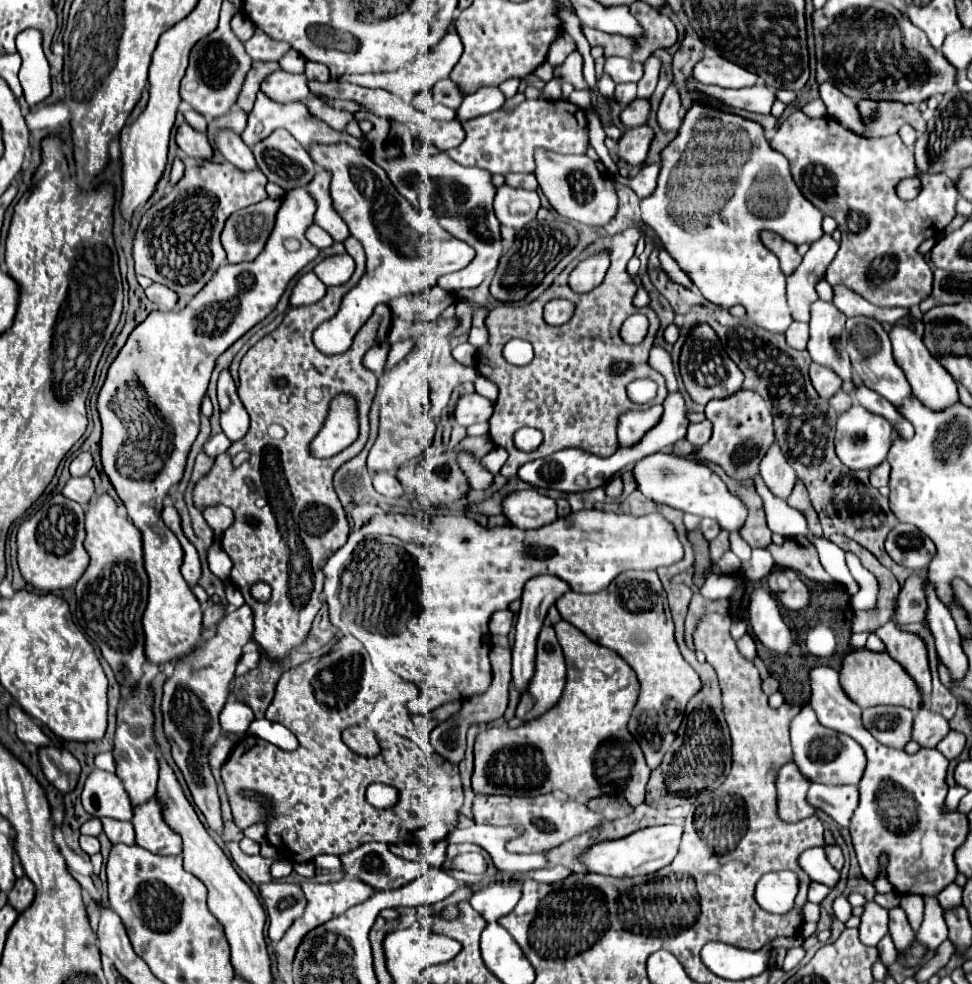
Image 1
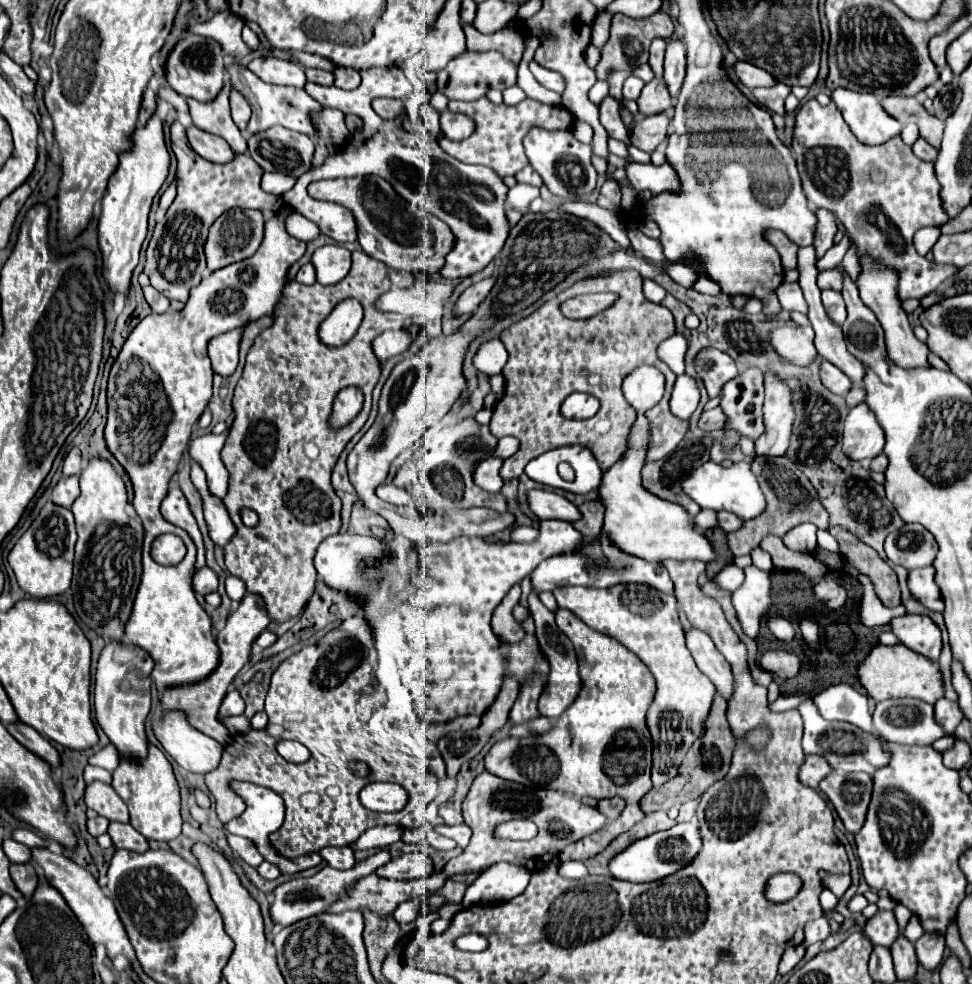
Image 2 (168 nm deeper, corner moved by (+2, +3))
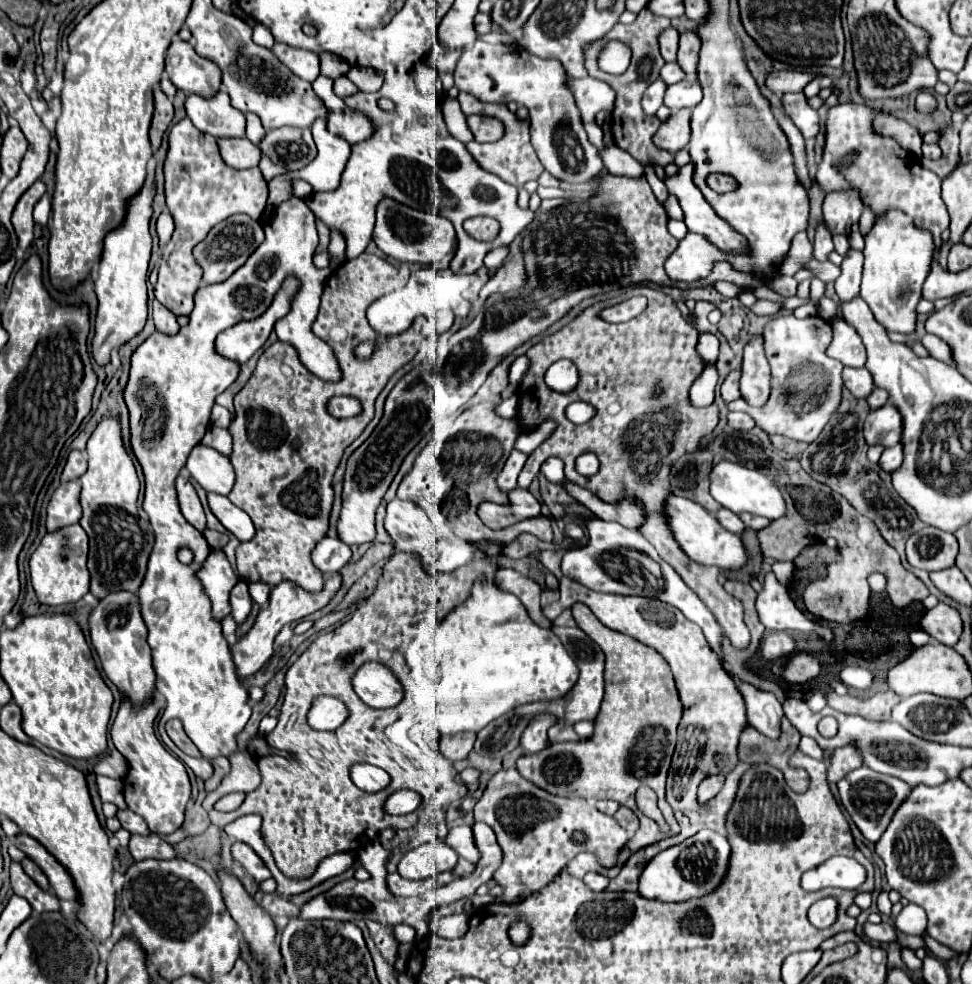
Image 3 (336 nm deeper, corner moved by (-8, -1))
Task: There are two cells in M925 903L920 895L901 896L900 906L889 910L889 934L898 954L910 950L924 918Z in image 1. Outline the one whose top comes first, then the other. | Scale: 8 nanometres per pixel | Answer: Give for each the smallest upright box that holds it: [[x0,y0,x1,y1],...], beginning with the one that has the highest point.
[[900,895,924,932],[889,906,916,954]]

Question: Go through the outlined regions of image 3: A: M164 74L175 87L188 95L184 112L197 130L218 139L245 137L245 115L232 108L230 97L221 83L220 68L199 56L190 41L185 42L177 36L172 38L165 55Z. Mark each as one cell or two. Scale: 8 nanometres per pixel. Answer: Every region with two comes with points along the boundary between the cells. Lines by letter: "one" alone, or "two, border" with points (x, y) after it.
A: two, border (222, 88), (209, 96), (203, 96), (197, 92), (191, 92), (188, 95)

